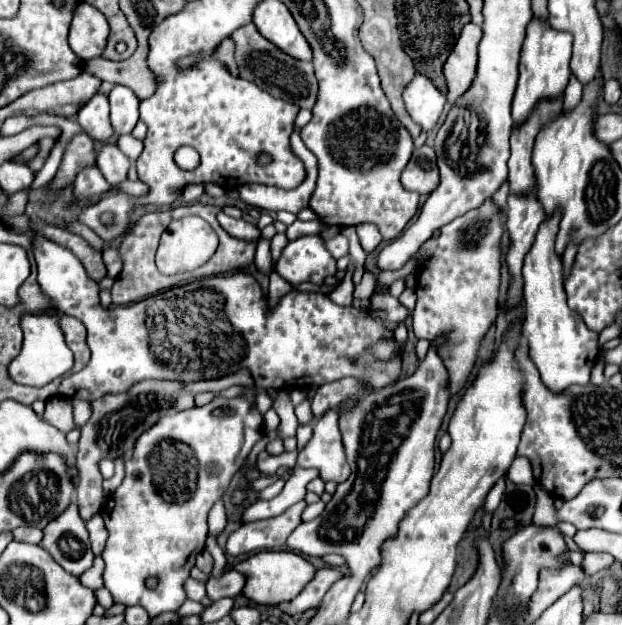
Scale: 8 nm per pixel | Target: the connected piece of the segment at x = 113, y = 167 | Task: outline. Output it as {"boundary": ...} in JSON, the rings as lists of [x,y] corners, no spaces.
{"boundary":[[[105,143],[99,151],[97,151],[97,167],[101,167],[101,173],[105,175],[105,179],[113,185],[121,183],[123,179],[127,179],[127,169],[129,169],[129,157],[121,153],[121,149],[117,147],[117,143]]]}

